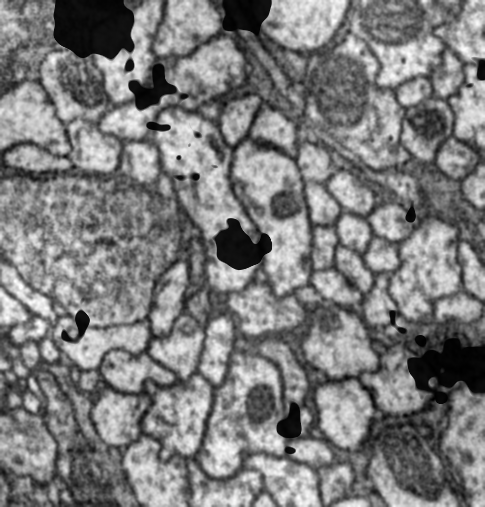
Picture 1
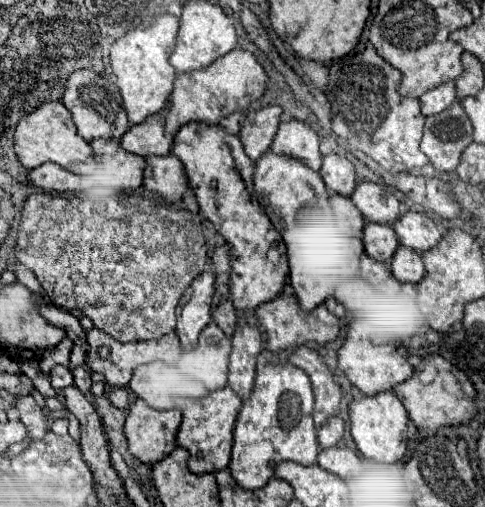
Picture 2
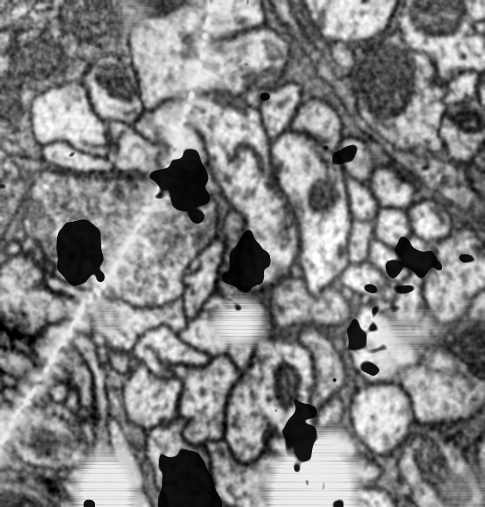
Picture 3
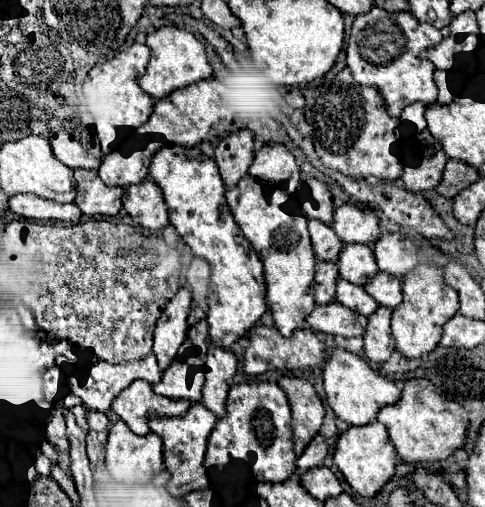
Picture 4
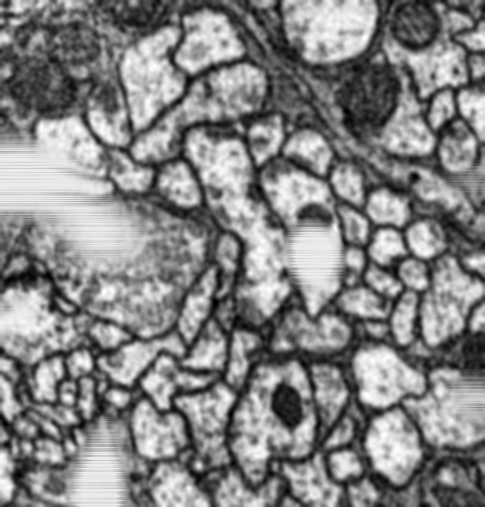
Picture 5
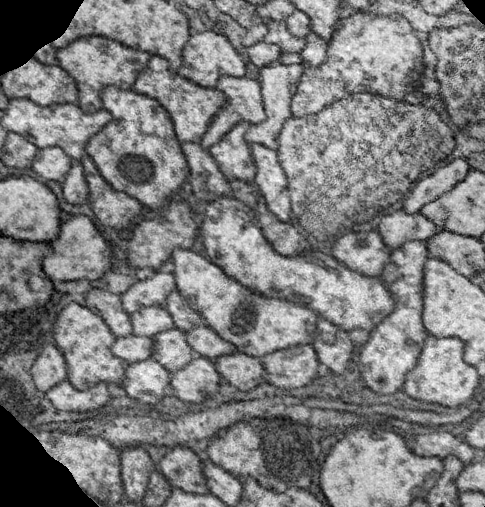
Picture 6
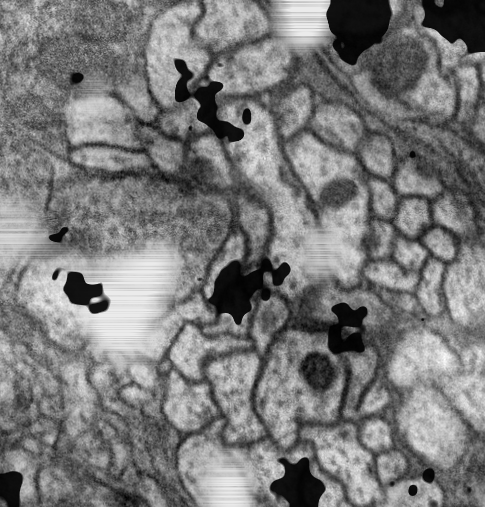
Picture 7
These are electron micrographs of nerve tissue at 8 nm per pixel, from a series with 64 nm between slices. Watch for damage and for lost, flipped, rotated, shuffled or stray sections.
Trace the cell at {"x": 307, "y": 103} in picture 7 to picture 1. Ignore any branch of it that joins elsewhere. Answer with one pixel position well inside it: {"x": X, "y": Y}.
{"x": 238, "y": 114}

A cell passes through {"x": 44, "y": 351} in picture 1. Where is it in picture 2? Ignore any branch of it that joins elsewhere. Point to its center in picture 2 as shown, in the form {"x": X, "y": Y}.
{"x": 82, "y": 377}

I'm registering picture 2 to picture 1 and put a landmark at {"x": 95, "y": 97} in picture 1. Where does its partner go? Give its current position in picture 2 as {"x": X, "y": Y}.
{"x": 114, "y": 113}

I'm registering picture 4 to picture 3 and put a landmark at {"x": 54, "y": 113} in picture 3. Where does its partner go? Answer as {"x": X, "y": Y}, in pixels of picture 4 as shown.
{"x": 13, "y": 163}

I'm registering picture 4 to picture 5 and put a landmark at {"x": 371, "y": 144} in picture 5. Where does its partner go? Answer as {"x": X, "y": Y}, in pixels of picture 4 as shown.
{"x": 342, "y": 163}

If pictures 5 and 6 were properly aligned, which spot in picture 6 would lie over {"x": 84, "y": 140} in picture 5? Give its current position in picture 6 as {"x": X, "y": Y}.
{"x": 466, "y": 218}

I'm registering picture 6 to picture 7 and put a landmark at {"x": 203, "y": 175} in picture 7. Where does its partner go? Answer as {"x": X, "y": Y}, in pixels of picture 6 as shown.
{"x": 352, "y": 238}

